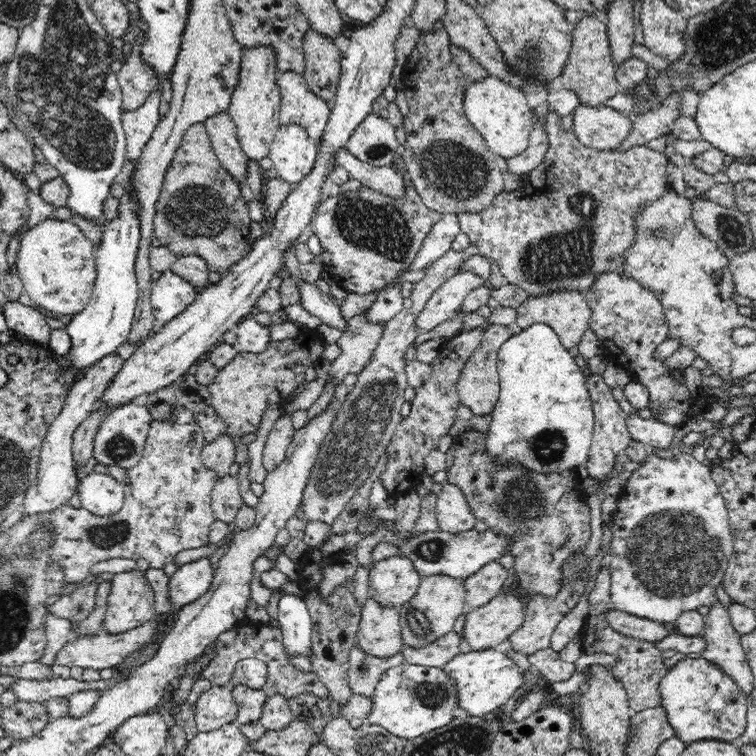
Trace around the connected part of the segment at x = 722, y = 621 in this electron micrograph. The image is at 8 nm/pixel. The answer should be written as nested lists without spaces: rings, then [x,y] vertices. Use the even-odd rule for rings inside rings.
[[[717,601],[711,607],[710,614],[705,618],[703,635],[708,645],[702,652],[702,658],[730,676],[744,696],[748,696],[755,688],[755,677],[741,646],[740,635],[733,628],[726,608]]]

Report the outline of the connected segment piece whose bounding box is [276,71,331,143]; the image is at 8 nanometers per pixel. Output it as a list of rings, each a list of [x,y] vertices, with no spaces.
[[[279,72],[276,82],[281,96],[281,125],[298,124],[313,140],[322,142],[331,103],[318,98],[299,72]]]

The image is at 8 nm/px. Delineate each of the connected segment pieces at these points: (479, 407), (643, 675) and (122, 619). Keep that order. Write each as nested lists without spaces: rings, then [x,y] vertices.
[[[489,324],[483,334],[480,344],[474,349],[470,358],[458,375],[457,393],[461,404],[467,406],[476,416],[486,417],[491,415],[500,396],[500,375],[498,374],[498,350],[500,346],[512,338],[515,333],[508,326]]]
[[[607,558],[602,561],[601,571],[598,572],[594,587],[589,593],[588,614],[580,633],[583,652],[586,654],[606,652],[615,655],[616,660],[608,670],[610,675],[626,689],[629,707],[634,713],[642,712],[647,708],[662,707],[660,685],[671,669],[665,662],[666,657],[662,655],[662,650],[659,650],[656,645],[626,637],[608,623],[608,614],[615,609],[610,594],[611,574],[606,564]]]
[[[141,571],[114,574],[103,621],[108,634],[123,634],[156,617],[155,594]]]

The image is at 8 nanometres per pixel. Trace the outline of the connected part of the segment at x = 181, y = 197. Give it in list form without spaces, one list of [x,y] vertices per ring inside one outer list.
[[[194,124],[164,176],[154,216],[154,236],[177,255],[201,256],[209,271],[223,274],[242,260],[244,248],[252,239],[252,218],[240,184],[220,163],[203,124]]]

